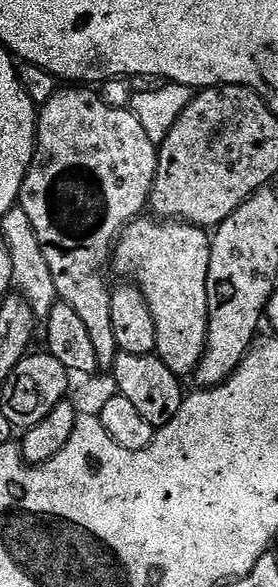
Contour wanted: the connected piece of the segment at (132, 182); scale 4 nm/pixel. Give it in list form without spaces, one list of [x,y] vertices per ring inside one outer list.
[[[59,88],[63,90],[59,90],[55,95],[52,96],[51,99],[48,100],[47,103],[42,103],[41,109],[37,114],[37,125],[35,127],[35,155],[33,156],[33,160],[31,161],[31,167],[29,168],[29,172],[25,176],[25,184],[21,184],[21,192],[19,193],[19,201],[18,205],[25,212],[25,216],[29,216],[29,220],[33,223],[33,232],[37,232],[37,240],[43,246],[43,251],[45,252],[45,260],[49,264],[49,272],[53,272],[53,284],[57,288],[57,292],[59,293],[58,301],[64,302],[65,304],[69,304],[69,308],[73,308],[73,312],[77,312],[77,316],[82,322],[85,324],[85,329],[89,332],[89,340],[93,343],[93,352],[97,356],[97,360],[99,361],[100,371],[106,372],[110,371],[112,367],[115,365],[115,358],[120,354],[119,345],[117,344],[117,340],[113,337],[113,308],[111,307],[111,290],[109,289],[109,285],[107,286],[107,282],[103,279],[103,265],[108,265],[109,259],[113,254],[113,247],[119,237],[120,234],[123,233],[124,230],[127,229],[128,226],[131,225],[132,222],[136,221],[148,209],[149,199],[151,197],[151,192],[155,188],[155,173],[157,172],[157,164],[159,163],[159,152],[157,149],[157,143],[153,140],[149,140],[148,134],[145,133],[145,128],[141,128],[141,123],[137,121],[137,116],[133,111],[128,108],[126,110],[122,110],[121,108],[109,108],[109,104],[105,104],[105,100],[98,93],[95,94],[94,89],[91,88]]]

